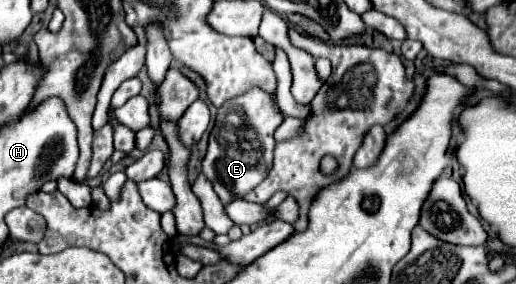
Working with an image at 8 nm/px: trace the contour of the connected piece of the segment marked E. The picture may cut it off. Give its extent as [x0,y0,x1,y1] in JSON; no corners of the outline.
[202,87,284,203]

